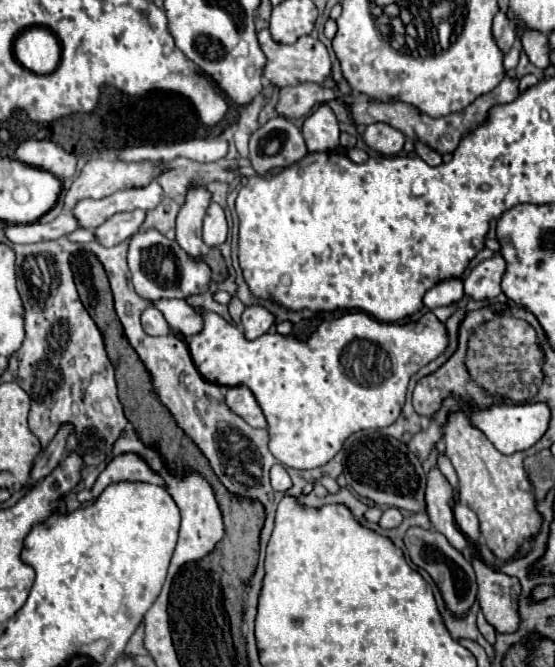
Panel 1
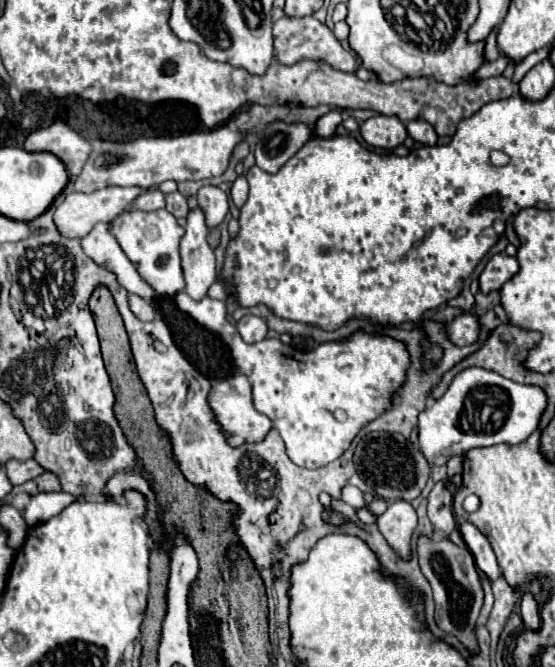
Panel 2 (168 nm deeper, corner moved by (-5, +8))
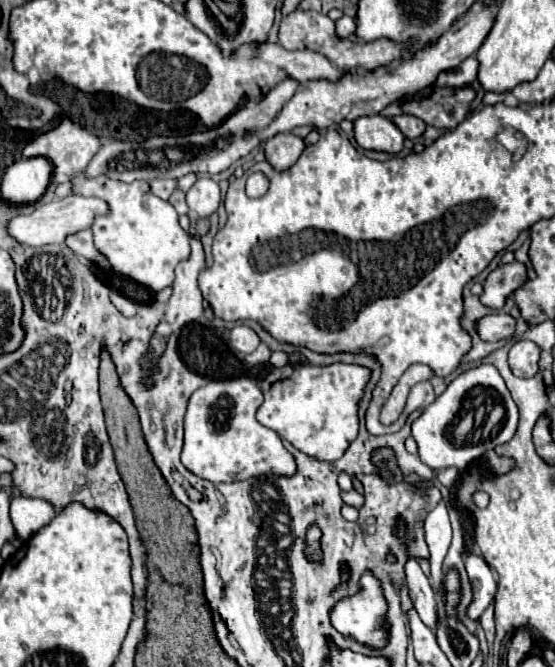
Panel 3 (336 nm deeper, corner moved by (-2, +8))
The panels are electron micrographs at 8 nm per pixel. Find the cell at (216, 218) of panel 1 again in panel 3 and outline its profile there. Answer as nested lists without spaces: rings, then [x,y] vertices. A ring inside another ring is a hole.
[[[199,177],[187,193],[187,203],[189,209],[195,211],[199,217],[209,217],[221,203],[219,185],[209,177]]]

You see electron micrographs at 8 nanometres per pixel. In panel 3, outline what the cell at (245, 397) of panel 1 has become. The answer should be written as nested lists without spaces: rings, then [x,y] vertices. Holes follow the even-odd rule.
[[[239,377],[231,381],[211,381],[205,387],[199,387],[187,405],[185,413],[185,443],[181,451],[181,463],[197,477],[213,481],[213,483],[233,483],[233,481],[245,481],[259,475],[273,475],[273,477],[291,477],[297,471],[295,457],[283,447],[281,437],[265,429],[257,419],[255,413],[263,403],[263,393],[257,387],[257,381],[253,377]]]

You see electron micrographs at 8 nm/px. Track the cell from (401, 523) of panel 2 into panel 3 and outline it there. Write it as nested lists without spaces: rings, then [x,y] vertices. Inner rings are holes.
[[[413,559],[407,561],[405,573],[407,573],[409,595],[411,595],[411,599],[413,599],[415,611],[419,613],[421,621],[423,621],[431,631],[435,631],[435,629],[437,629],[437,623],[439,623],[439,607],[437,607],[437,601],[435,601],[435,597],[433,597],[429,579],[423,575],[419,563],[413,561]]]

